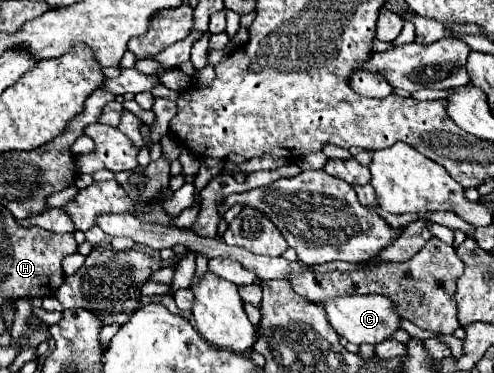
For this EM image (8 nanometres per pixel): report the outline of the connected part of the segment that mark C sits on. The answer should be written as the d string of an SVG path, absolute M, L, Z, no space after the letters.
M346 295L346 297L332 297L330 301L322 301L322 307L326 309L326 319L330 327L344 337L350 343L362 345L370 343L376 345L384 339L388 339L398 329L398 315L394 305L386 297L378 295Z

